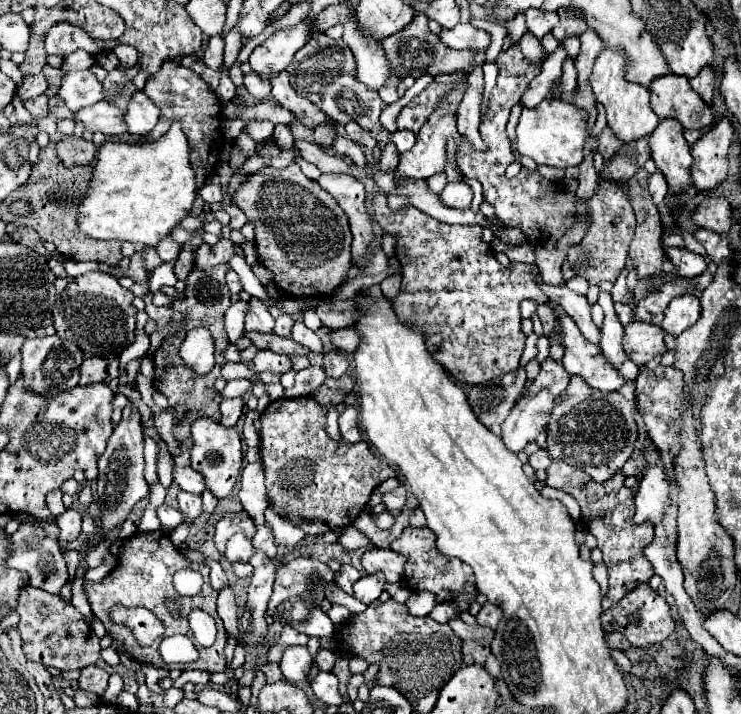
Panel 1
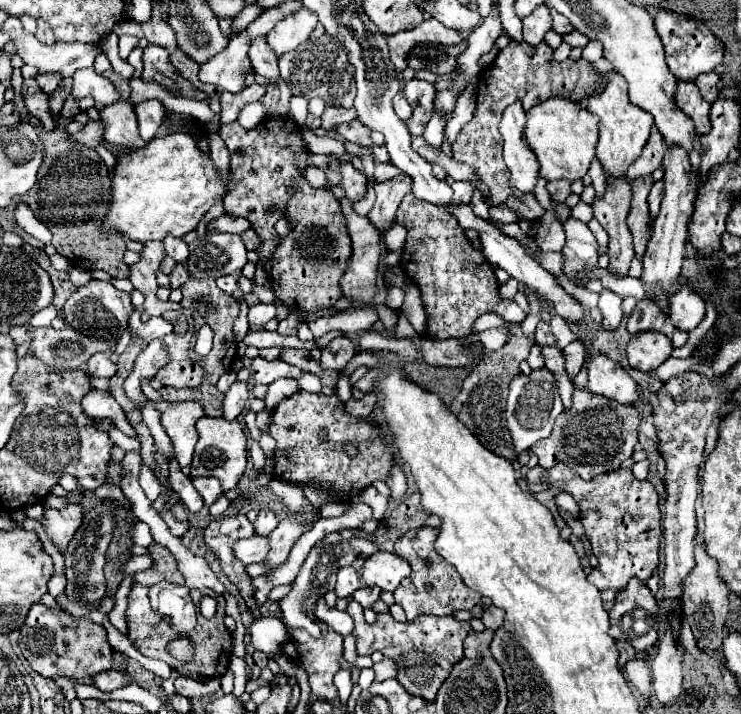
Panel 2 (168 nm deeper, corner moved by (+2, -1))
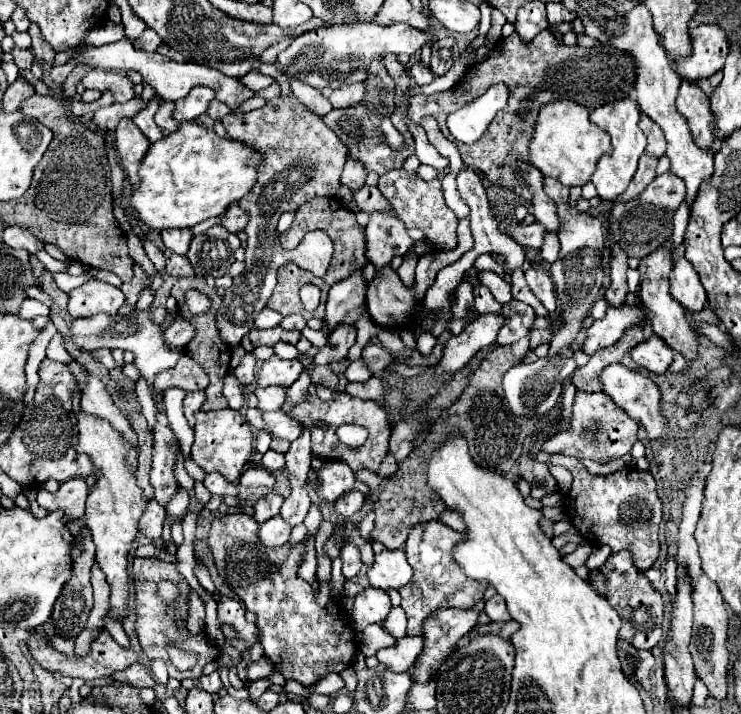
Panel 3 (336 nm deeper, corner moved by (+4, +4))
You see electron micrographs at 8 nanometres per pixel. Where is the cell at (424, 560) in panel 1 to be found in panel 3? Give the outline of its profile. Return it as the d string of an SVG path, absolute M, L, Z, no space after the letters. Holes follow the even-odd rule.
M425 522L415 526L409 532L409 540L405 544L407 560L413 568L413 578L407 586L399 590L401 594L401 608L407 612L407 636L421 636L423 622L439 608L473 608L485 594L487 582L475 582L467 578L461 566L451 558L451 550L463 540L463 534L455 532L447 524L441 522Z

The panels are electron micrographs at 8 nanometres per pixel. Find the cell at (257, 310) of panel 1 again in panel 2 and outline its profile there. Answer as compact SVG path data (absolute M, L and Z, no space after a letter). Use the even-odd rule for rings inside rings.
M249 331L243 339L245 345L253 345L253 347L285 347L283 345L283 337L279 333L269 333L269 331Z

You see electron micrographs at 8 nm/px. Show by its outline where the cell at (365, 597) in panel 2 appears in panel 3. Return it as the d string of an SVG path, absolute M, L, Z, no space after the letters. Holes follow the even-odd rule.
M367 588L355 596L351 610L351 624L357 632L365 630L369 624L379 624L391 610L391 600L387 592L379 588Z

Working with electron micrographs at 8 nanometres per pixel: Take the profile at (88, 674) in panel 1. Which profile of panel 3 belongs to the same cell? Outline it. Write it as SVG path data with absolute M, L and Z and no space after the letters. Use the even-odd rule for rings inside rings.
M133 664L127 670L123 670L119 674L113 674L113 678L119 680L119 682L127 682L135 688L155 688L155 684L157 684L153 674L143 664Z

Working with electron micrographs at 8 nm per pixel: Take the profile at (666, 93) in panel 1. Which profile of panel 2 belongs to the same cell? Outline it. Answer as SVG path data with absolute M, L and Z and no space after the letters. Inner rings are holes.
M679 81L677 83L677 95L675 95L675 99L677 99L677 107L685 115L689 115L693 119L695 131L699 135L703 135L703 133L707 133L711 129L711 121L709 121L711 103L705 101L699 95L699 91L697 91L697 87L695 87L693 81Z

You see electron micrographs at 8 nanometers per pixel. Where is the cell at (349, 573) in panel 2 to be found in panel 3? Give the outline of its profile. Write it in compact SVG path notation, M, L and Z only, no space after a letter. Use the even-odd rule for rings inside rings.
M347 542L347 544L341 548L341 558L343 558L343 576L345 576L347 580L351 580L353 576L359 574L361 566L363 566L361 554L359 554L359 546Z

